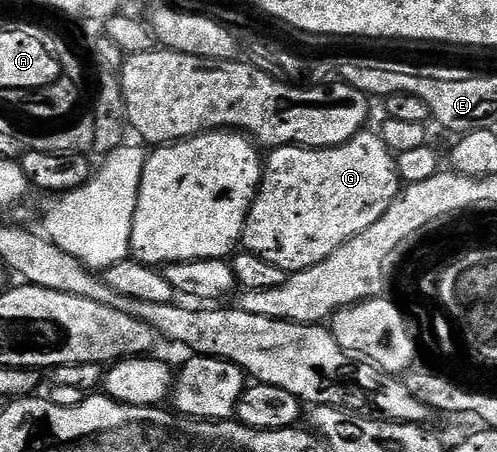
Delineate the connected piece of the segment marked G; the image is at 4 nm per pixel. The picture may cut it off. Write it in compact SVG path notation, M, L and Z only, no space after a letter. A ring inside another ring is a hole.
M363 129L356 137L339 147L288 147L273 148L265 156L262 169L262 183L250 212L246 214L246 224L242 230L241 246L284 269L287 273L303 271L312 265L320 265L344 241L364 233L368 225L376 225L380 217L392 205L400 190L398 160L394 152L384 145L377 130Z

